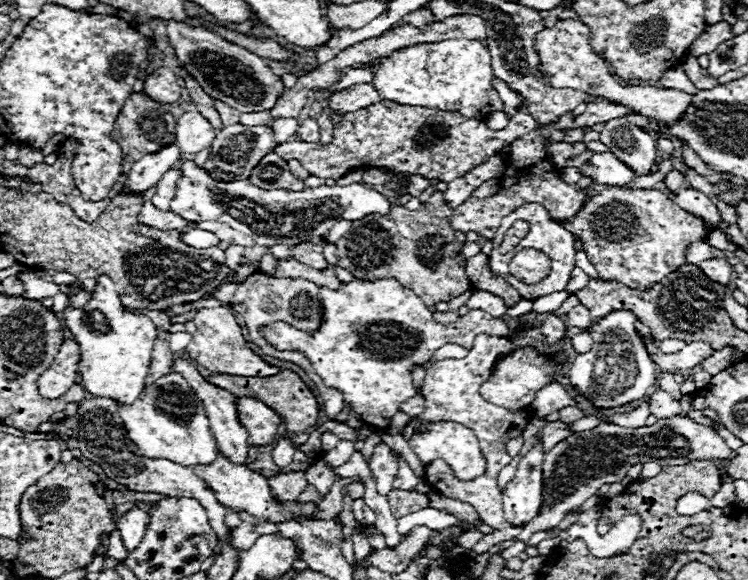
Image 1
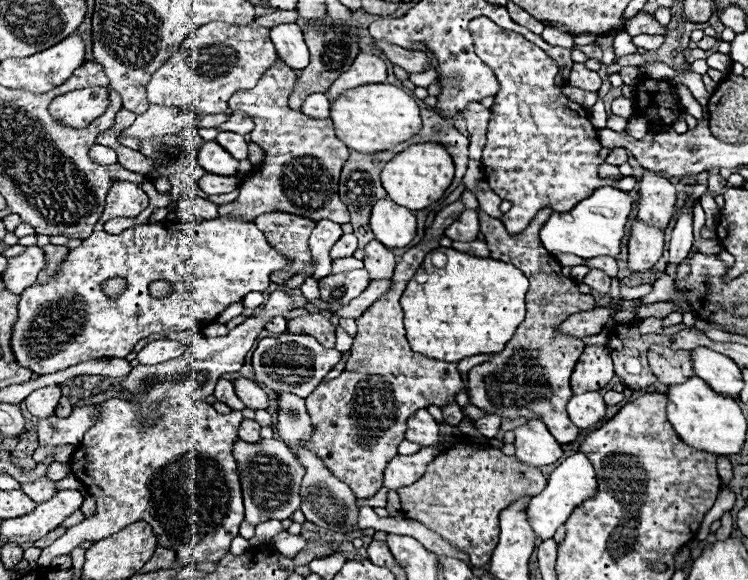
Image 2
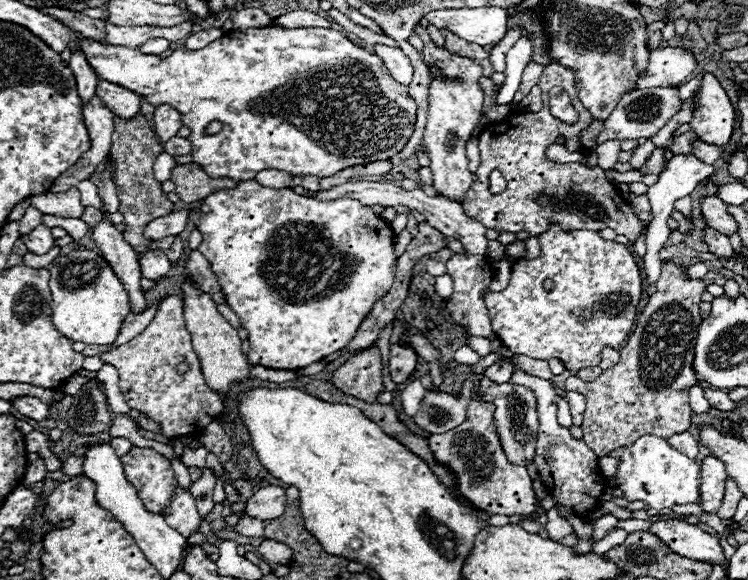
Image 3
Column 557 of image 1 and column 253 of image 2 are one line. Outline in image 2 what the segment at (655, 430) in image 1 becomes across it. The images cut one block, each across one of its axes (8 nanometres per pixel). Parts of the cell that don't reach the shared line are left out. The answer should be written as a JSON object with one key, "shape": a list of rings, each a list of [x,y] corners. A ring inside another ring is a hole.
{"shape":[[[238,440],[234,444],[238,472],[242,480],[246,522],[256,526],[264,520],[286,520],[300,508],[300,484],[306,474],[298,454],[280,440],[262,440],[260,444],[246,444]]]}

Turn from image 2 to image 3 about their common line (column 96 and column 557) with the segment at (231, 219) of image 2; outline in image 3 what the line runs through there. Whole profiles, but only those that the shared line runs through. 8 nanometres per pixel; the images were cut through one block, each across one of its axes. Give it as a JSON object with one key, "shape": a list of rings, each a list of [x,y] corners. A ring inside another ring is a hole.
{"shape":[[[550,224],[550,228],[538,236],[540,240],[540,256],[534,258],[534,260],[528,260],[528,258],[520,258],[512,264],[512,274],[510,274],[510,284],[502,290],[502,292],[492,292],[488,290],[486,292],[486,306],[488,306],[488,312],[490,312],[490,320],[492,320],[492,330],[494,334],[498,336],[498,340],[502,342],[502,346],[506,346],[510,352],[514,354],[524,354],[524,356],[530,356],[534,360],[550,360],[550,358],[558,358],[566,370],[582,370],[582,368],[588,368],[588,366],[598,366],[600,364],[600,354],[602,354],[602,348],[618,348],[626,342],[630,330],[632,330],[632,324],[636,320],[636,308],[638,308],[638,302],[640,302],[640,296],[642,296],[642,278],[640,278],[640,270],[638,270],[638,264],[634,262],[634,256],[630,254],[630,250],[614,240],[604,240],[598,236],[598,232],[592,232],[592,230],[570,230],[570,232],[564,232],[558,224]],[[550,278],[554,280],[554,288],[550,292],[546,292],[542,288],[542,282]]]}

